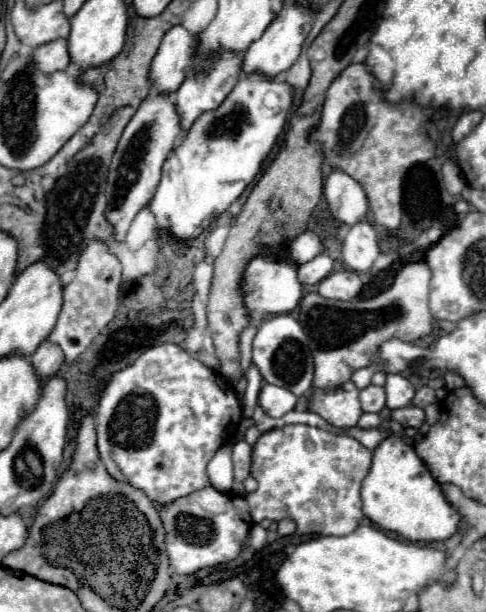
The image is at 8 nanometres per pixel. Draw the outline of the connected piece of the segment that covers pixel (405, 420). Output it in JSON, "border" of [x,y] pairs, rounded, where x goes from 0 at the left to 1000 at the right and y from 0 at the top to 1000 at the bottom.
{"border":[[[837,663],[837,667],[809,670],[809,673],[805,673],[805,683],[817,686],[821,693],[829,693],[833,699],[837,699],[837,696],[862,699],[862,696],[874,690],[874,670],[870,670],[870,667],[858,667],[858,663]]]}

